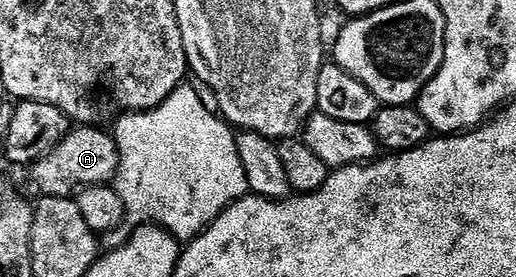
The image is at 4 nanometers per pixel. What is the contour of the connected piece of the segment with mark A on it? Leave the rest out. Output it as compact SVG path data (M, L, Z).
M77 126L64 136L50 152L32 165L33 180L38 193L47 196L68 196L90 188L96 184L109 184L116 181L119 170L119 150L117 141L109 136L101 126Z

